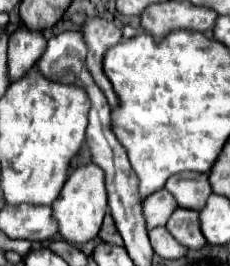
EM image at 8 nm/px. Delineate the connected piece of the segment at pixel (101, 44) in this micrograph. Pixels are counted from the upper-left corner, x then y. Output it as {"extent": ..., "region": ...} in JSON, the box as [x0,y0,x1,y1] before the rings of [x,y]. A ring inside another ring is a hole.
{"extent":[83,18,121,110],"region":[[[91,18],[83,26],[83,34],[85,34],[85,42],[89,46],[87,70],[91,72],[93,80],[101,88],[101,92],[105,94],[111,110],[115,110],[117,108],[117,94],[113,94],[113,86],[111,86],[109,78],[105,78],[103,56],[111,46],[121,42],[121,30],[115,24],[109,24],[107,20]]]}

